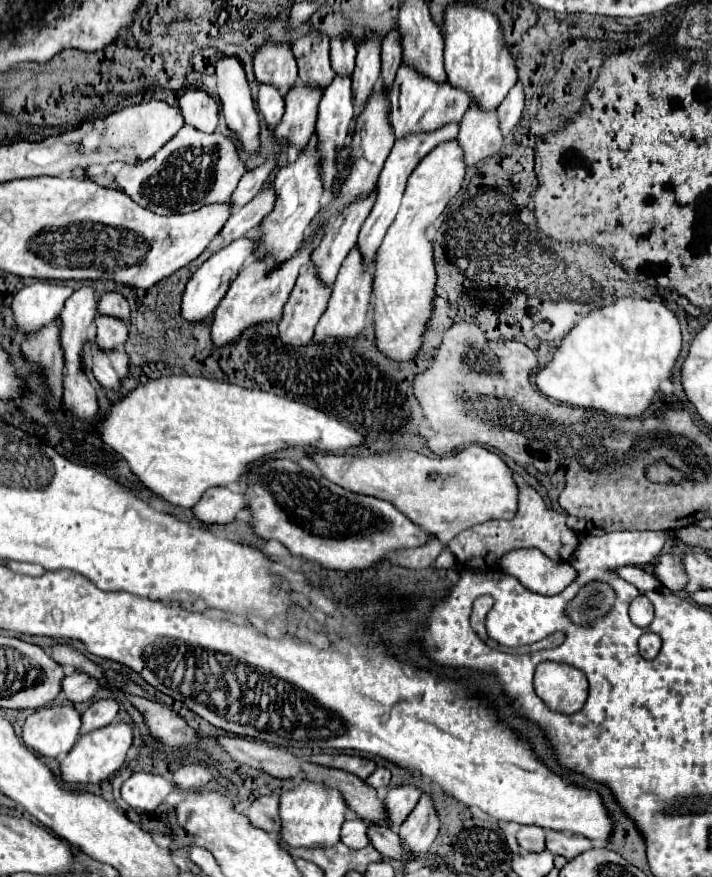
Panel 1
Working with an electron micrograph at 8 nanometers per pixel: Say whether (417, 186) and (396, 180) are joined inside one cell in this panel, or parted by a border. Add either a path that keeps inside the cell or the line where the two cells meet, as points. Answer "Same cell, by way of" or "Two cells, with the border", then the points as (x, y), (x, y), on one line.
Two cells, with the border (394, 221), (400, 210), (410, 175), (414, 172), (414, 169), (417, 169), (420, 161), (427, 157), (428, 153), (433, 152), (433, 150)

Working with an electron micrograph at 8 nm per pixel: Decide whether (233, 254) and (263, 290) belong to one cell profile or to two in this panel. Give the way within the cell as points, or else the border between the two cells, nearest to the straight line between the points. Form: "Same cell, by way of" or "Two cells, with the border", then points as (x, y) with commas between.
Two cells, with the border (208, 322), (219, 302), (223, 299), (223, 294), (227, 293), (231, 282), (238, 276), (241, 268), (254, 258)

